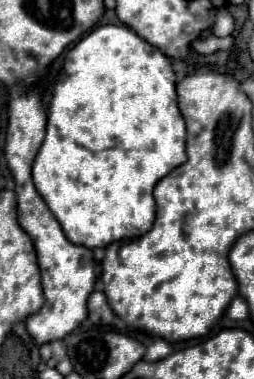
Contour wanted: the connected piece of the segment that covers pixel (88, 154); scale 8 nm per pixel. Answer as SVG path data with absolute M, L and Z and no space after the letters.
M99 26L67 52L49 104L47 136L33 164L33 182L73 244L105 248L111 242L143 236L151 230L155 184L187 162L185 120L177 108L175 88L171 60L127 26Z

